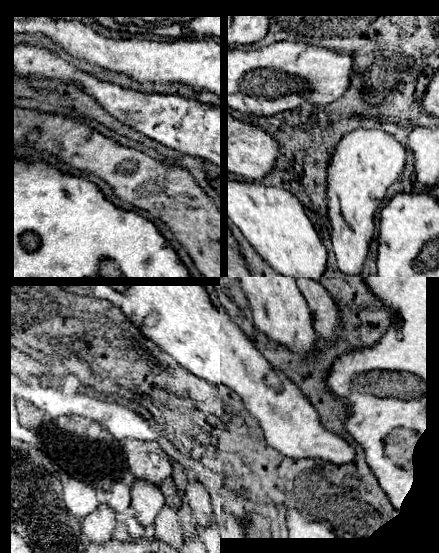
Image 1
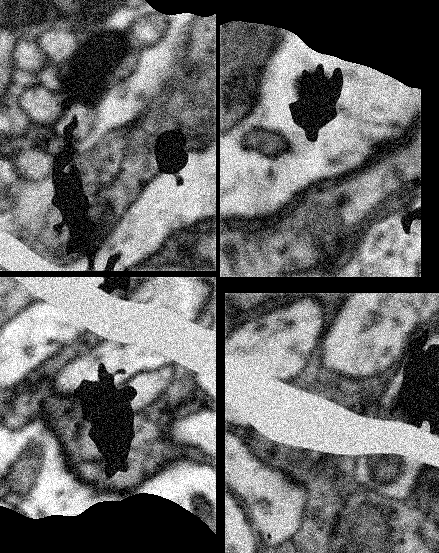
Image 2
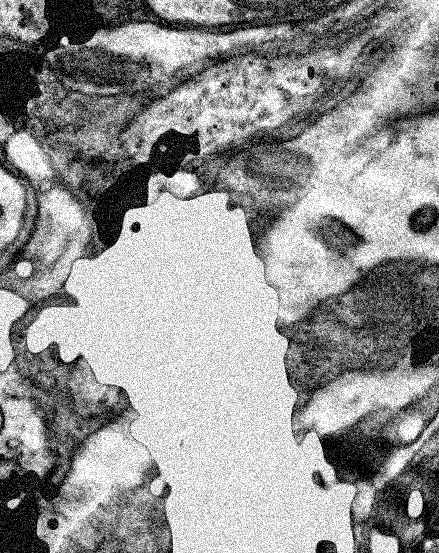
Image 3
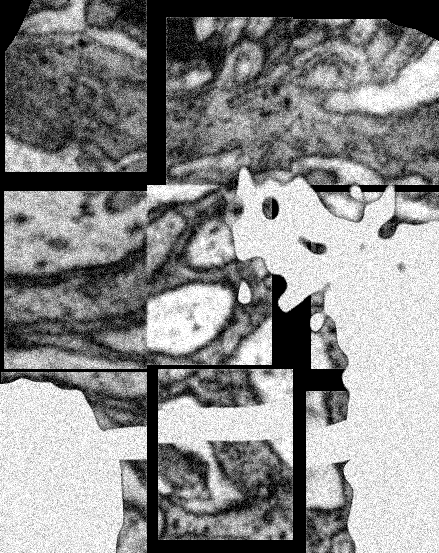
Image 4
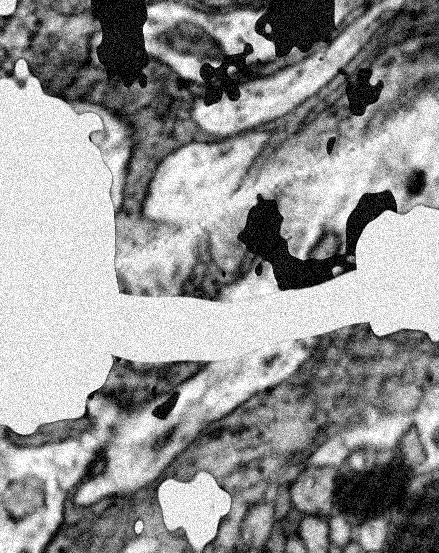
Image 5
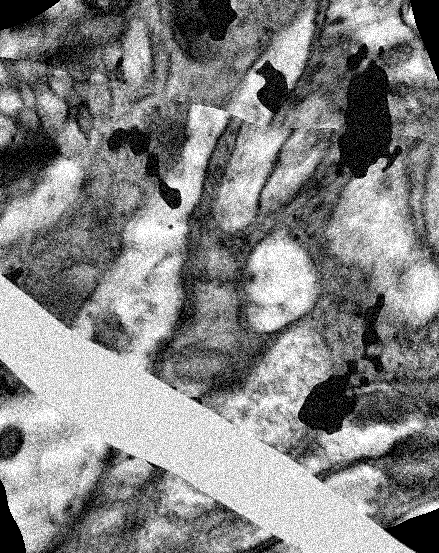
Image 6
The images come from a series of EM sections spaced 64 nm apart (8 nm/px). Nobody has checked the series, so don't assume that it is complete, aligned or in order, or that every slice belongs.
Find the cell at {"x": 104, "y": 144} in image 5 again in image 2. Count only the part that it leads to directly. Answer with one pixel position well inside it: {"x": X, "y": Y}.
{"x": 273, "y": 505}

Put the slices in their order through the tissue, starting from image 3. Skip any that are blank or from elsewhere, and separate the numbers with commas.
3, 6, 2, 1, 5, 4

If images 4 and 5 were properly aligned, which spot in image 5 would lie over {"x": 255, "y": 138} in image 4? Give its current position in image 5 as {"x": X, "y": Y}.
{"x": 265, "y": 429}

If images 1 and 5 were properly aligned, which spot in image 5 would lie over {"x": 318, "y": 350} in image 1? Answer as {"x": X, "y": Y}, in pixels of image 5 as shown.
{"x": 110, "y": 386}

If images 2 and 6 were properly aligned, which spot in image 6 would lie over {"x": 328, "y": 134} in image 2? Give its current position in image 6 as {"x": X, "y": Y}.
{"x": 61, "y": 450}

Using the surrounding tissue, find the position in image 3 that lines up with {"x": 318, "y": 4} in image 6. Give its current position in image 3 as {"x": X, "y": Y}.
{"x": 62, "y": 480}

